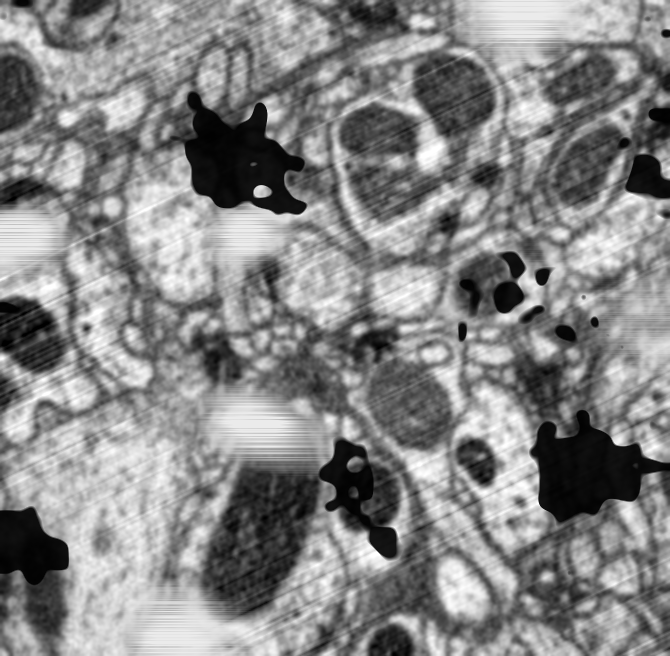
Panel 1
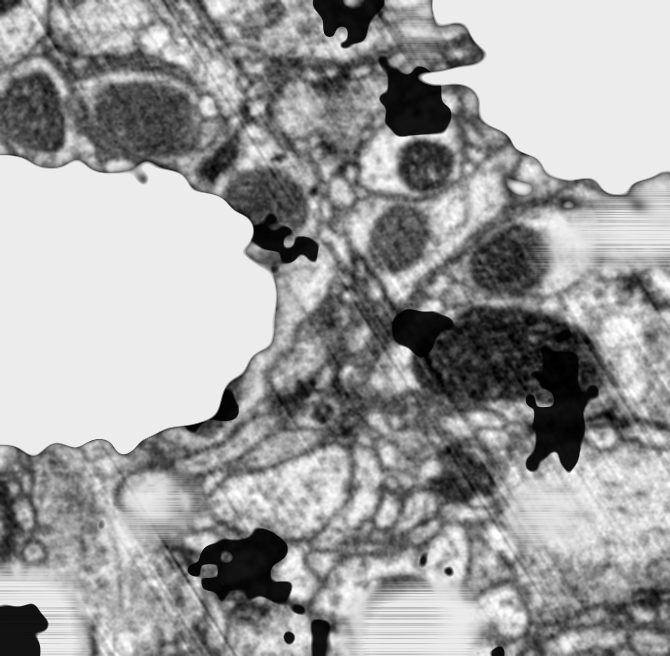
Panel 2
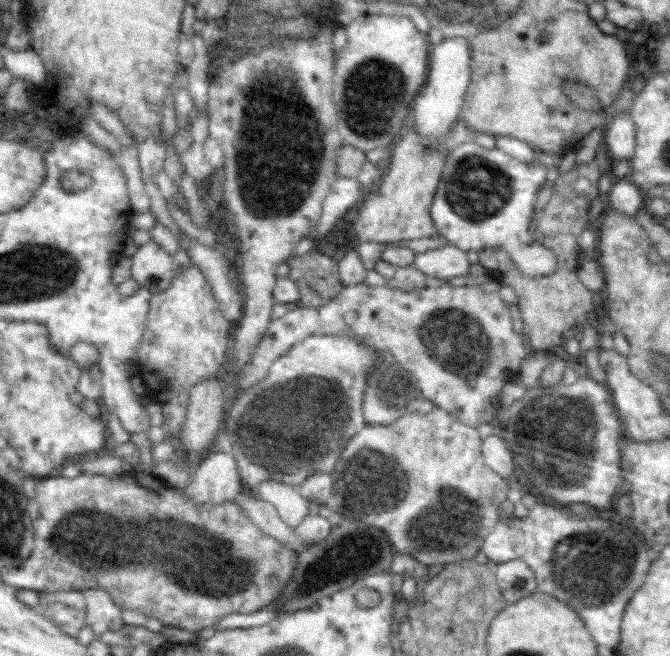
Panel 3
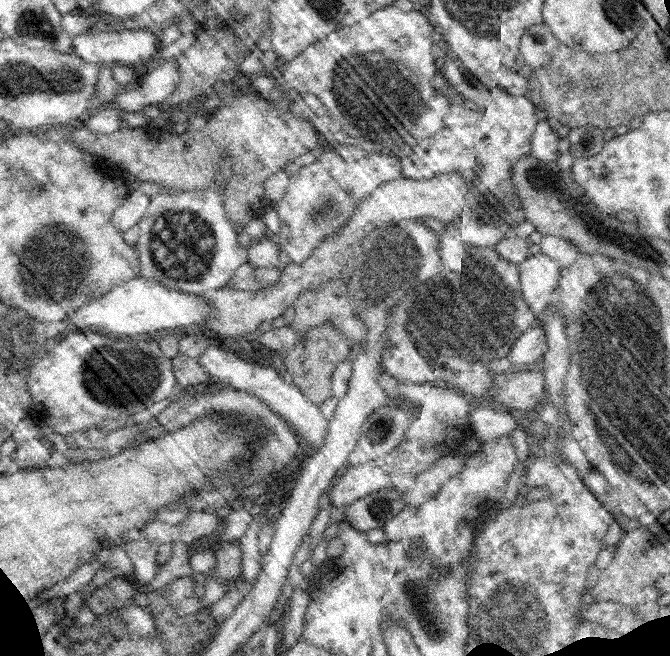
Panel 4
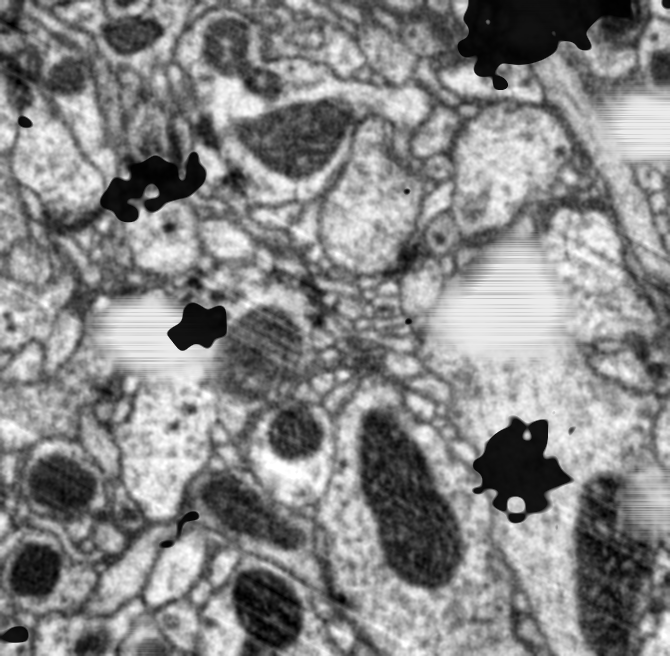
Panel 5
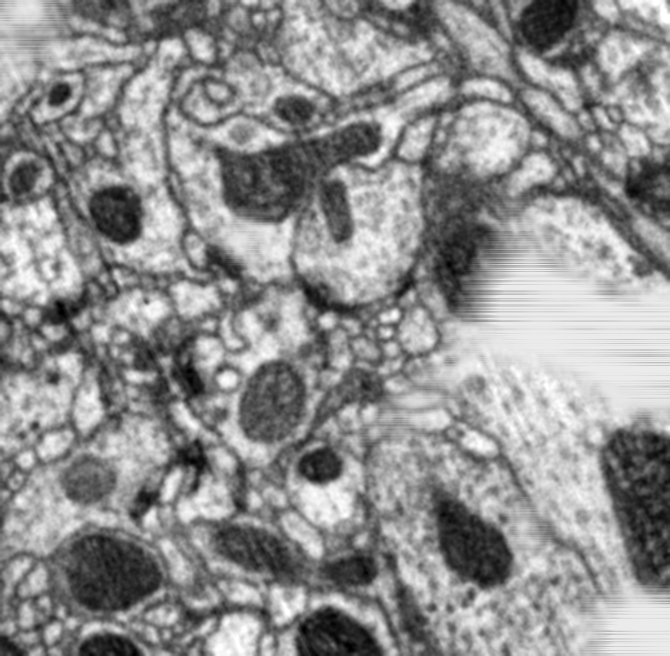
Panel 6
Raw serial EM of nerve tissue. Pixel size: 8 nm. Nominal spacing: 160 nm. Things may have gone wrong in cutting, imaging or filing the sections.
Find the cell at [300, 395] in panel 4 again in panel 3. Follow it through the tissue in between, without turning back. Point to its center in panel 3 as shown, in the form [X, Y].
[344, 193]

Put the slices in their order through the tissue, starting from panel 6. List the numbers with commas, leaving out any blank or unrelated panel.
6, 5, 1, 2, 3, 4

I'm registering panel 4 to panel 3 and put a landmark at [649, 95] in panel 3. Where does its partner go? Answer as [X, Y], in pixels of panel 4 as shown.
[30, 117]

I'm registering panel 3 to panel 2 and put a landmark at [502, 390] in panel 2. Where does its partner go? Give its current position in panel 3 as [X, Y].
[246, 139]

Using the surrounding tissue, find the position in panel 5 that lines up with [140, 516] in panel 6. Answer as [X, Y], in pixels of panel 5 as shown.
[102, 426]

